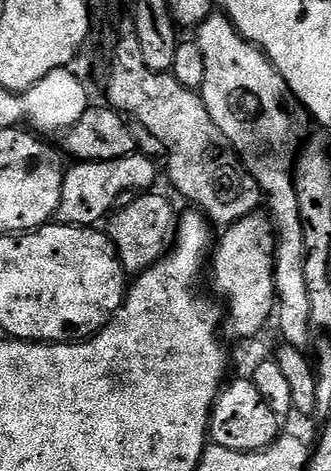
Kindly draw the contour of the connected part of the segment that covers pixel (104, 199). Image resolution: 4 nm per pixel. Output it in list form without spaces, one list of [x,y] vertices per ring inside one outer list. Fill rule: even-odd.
[[[138,150],[131,156],[117,158],[116,160],[89,160],[75,162],[64,171],[63,185],[61,186],[61,202],[57,220],[60,224],[73,224],[76,226],[95,226],[108,219],[114,202],[121,194],[134,192],[143,194],[155,184],[155,179],[161,172],[155,169],[150,155]]]

